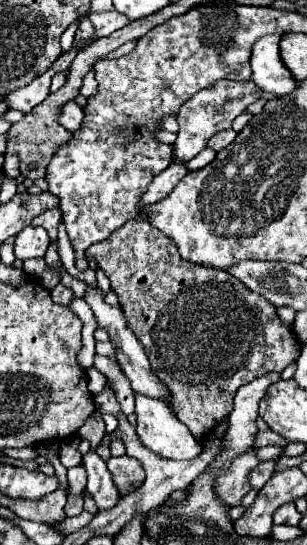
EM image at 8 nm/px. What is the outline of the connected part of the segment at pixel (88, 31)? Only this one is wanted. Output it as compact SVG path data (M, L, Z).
M82 17L78 23L78 31L76 31L76 41L90 41L94 37L94 27L90 23L88 17Z

